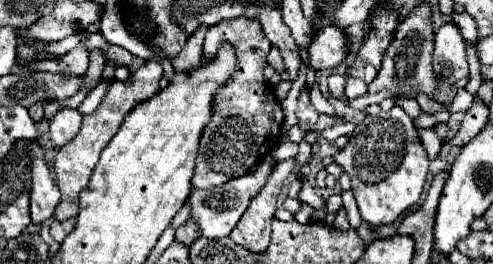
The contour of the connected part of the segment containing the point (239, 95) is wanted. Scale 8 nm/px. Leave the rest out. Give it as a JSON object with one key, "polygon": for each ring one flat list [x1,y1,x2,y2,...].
{"polygon":[[243,16,221,20,219,24,207,30,203,56,211,60,219,44,223,42,229,42,235,46,239,70,217,92,217,98,213,104,213,118,205,126,201,136,197,168,191,180,193,188,213,188,233,178,245,176,265,154,271,152,271,148,281,136,281,124,283,124,281,102,275,98,273,90,263,80,263,68,267,64,271,42,265,38,261,24,257,20,249,20]]}

